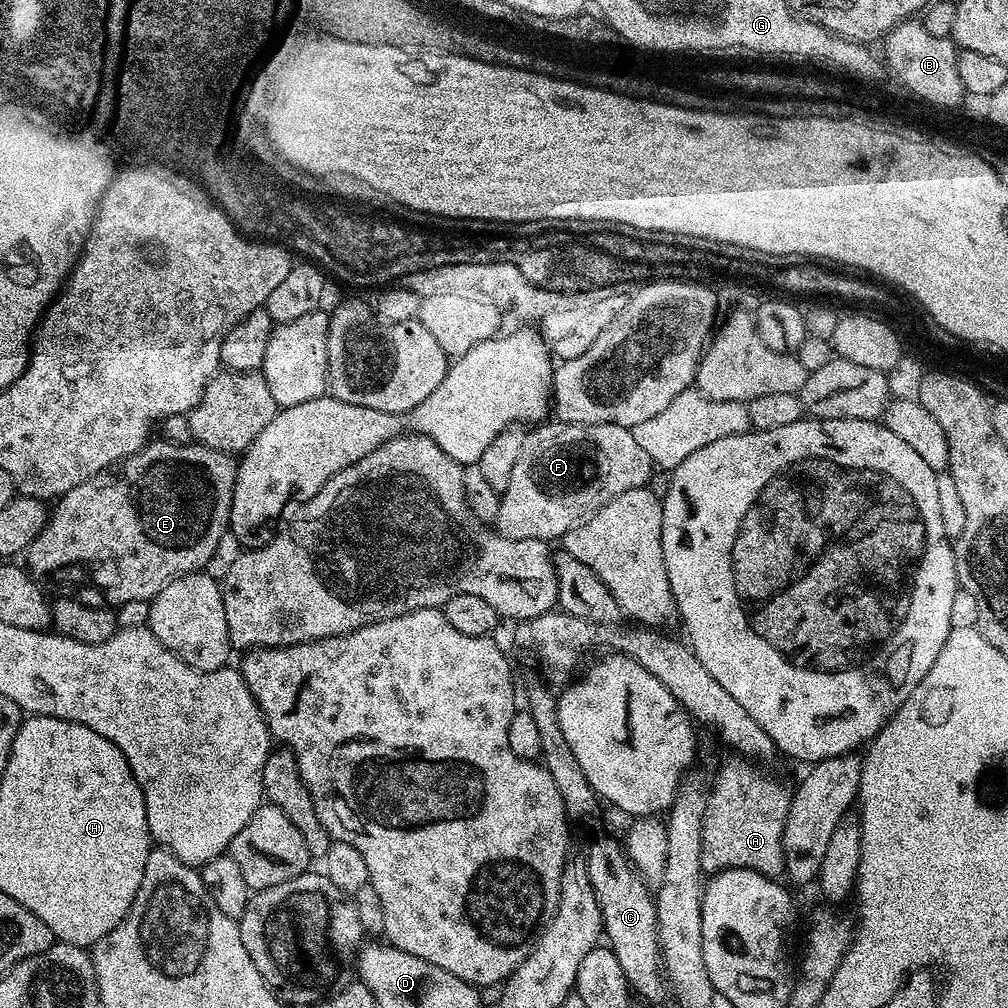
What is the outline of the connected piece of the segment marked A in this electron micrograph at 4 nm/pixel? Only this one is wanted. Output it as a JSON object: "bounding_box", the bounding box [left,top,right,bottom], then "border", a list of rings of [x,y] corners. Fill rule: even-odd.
{"bounding_box":[702,758,793,878],"border":[[[732,758],[736,760],[728,760],[716,772],[716,781],[710,784],[708,801],[706,802],[706,814],[702,818],[702,866],[705,873],[715,874],[722,872],[726,868],[749,868],[755,872],[761,872],[763,876],[780,878],[785,875],[784,871],[784,827],[786,826],[786,818],[788,811],[792,805],[793,789],[787,788],[784,784],[779,784],[776,780],[771,780],[770,777],[764,776],[763,767],[757,766],[751,759],[748,758]]]}

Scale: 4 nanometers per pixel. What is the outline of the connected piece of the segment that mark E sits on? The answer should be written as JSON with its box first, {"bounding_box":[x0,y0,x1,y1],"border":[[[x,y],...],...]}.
{"bounding_box":[26,440,237,606],"border":[[[155,440],[145,444],[134,454],[122,458],[117,464],[110,464],[107,468],[103,468],[101,472],[94,474],[94,478],[86,478],[86,482],[78,482],[74,490],[70,490],[65,496],[55,501],[56,509],[54,507],[51,509],[48,523],[34,538],[34,542],[26,553],[26,559],[28,559],[26,568],[33,577],[45,576],[46,579],[57,580],[60,584],[93,584],[94,587],[104,591],[105,598],[109,600],[105,601],[109,605],[119,606],[135,600],[151,601],[152,597],[158,594],[158,590],[162,590],[162,586],[170,583],[175,576],[184,576],[187,572],[207,569],[210,554],[214,554],[214,546],[218,546],[218,538],[222,538],[222,534],[229,531],[228,515],[234,494],[237,461],[229,453],[207,448],[204,444],[195,442],[171,444],[168,440]]]}

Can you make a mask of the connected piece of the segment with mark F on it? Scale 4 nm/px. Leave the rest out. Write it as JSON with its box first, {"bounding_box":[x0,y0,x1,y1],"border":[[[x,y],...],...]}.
{"bounding_box":[494,423,654,541],"border":[[[548,423],[533,427],[524,437],[510,482],[500,497],[494,521],[494,531],[499,536],[559,541],[581,520],[618,498],[618,494],[645,487],[654,473],[650,454],[638,446],[631,428],[617,424]]]}

